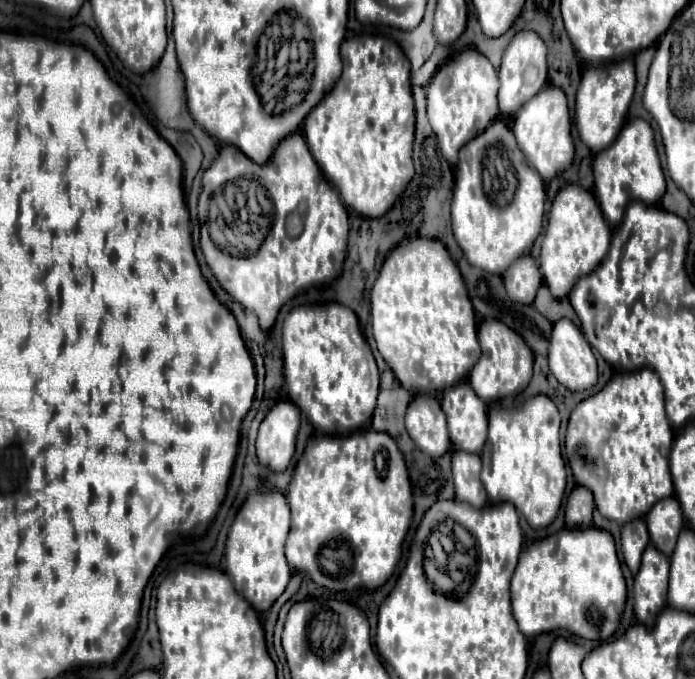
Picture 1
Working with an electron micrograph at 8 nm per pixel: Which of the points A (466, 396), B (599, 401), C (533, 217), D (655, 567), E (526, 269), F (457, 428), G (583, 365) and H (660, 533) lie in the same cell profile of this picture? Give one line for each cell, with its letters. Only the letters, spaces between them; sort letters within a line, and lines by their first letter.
A F
B
C
D
E
G
H

